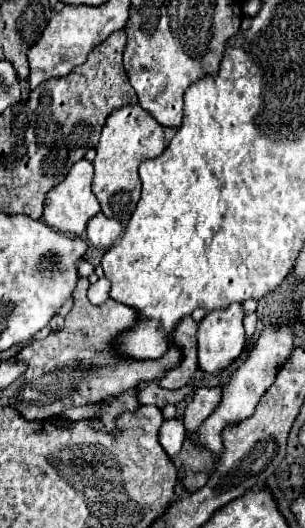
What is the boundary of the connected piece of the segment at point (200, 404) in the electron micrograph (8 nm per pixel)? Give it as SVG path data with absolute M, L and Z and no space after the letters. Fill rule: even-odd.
M214 387L214 389L198 389L194 399L188 403L186 407L186 415L184 415L184 427L186 431L190 429L198 429L198 425L210 417L210 413L214 413L214 409L220 405L222 401L222 389Z

